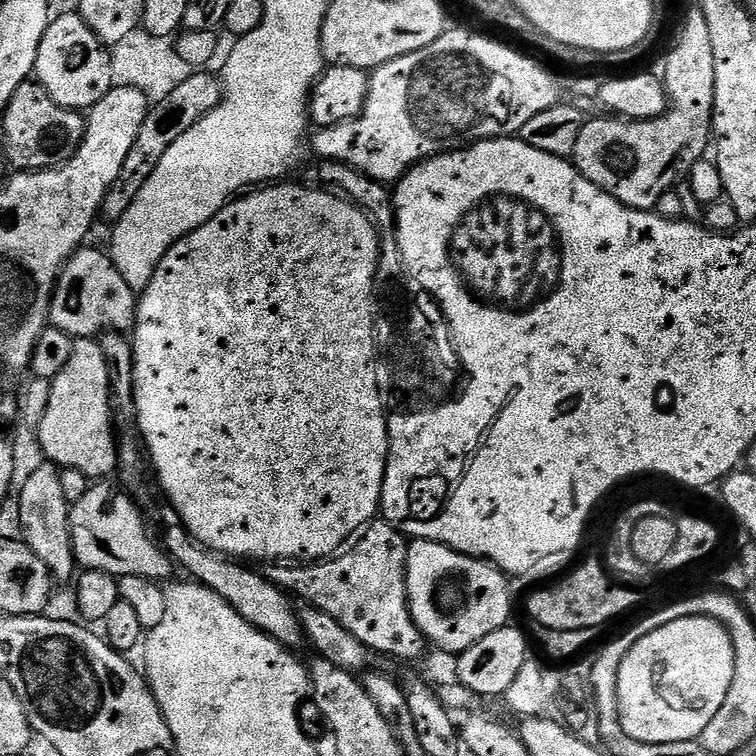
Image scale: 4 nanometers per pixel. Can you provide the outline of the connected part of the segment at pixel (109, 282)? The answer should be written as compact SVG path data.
M88 247L77 248L76 253L64 263L48 311L51 327L73 338L96 338L109 330L131 333L136 326L137 293L126 286L126 278L118 274L118 266L114 266L107 251L99 252Z

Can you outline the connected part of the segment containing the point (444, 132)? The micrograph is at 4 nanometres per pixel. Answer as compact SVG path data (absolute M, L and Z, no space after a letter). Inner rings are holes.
M449 27L430 46L386 62L368 77L368 97L364 109L353 118L329 128L313 131L310 148L321 161L336 160L349 164L385 186L395 185L414 165L444 152L454 152L478 140L498 140L515 137L542 110L561 103L556 80L540 64L528 56L464 28Z

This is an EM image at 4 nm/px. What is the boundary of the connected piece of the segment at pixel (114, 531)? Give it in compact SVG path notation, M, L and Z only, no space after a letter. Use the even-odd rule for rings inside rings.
M112 482L93 483L86 494L71 505L68 529L77 565L84 570L109 572L117 578L141 576L157 582L171 581L174 561L157 541L155 544L148 537L148 528L144 525L145 513L127 492L115 483L108 483Z

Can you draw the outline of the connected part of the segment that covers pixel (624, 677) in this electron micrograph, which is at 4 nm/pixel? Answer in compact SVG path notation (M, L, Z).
M686 616L654 630L636 643L618 670L618 710L622 730L643 744L673 744L699 740L710 718L718 714L730 682L734 682L734 646L723 624L706 616Z

